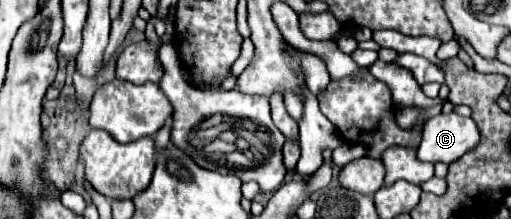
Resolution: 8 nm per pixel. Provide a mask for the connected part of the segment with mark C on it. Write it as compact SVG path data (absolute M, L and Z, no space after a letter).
M454 112L438 114L424 126L422 142L418 146L418 158L422 162L450 164L472 150L478 140L480 132L472 118L462 118Z

